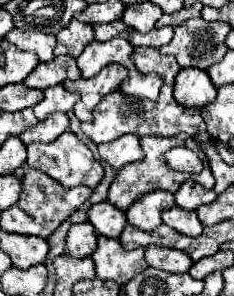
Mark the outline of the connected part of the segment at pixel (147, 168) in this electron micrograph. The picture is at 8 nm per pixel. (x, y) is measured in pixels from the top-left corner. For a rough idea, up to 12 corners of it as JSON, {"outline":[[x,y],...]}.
{"outline":[[188,135],[140,139],[144,159],[114,177],[108,201],[126,211],[142,193],[178,187],[192,173],[172,171],[164,153],[200,147]]}

